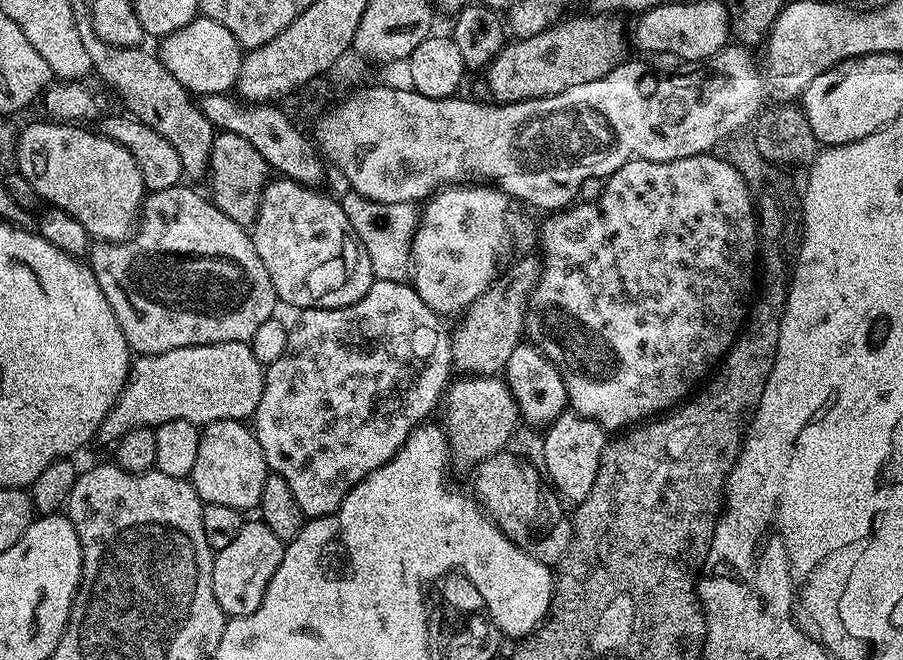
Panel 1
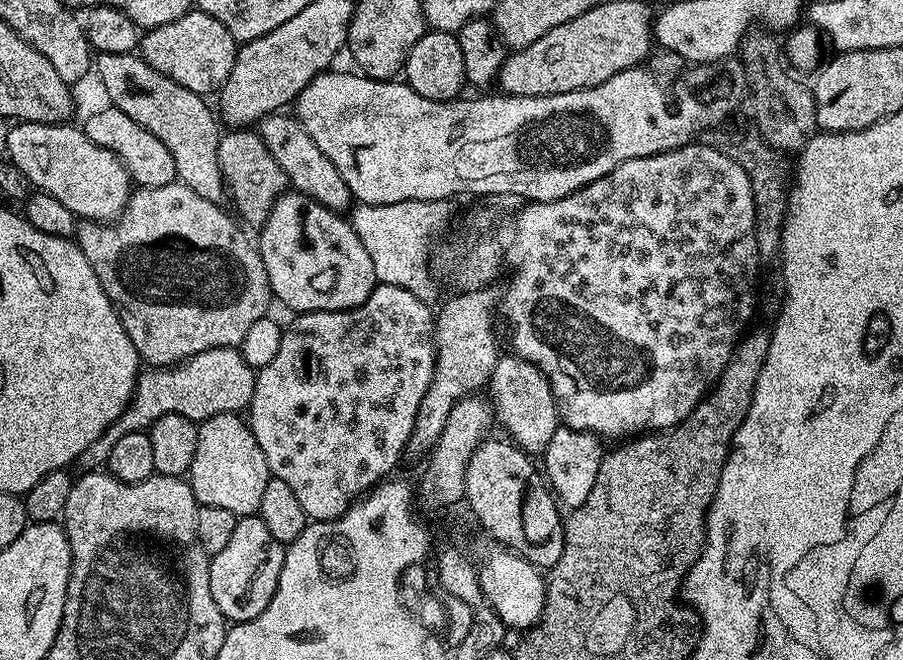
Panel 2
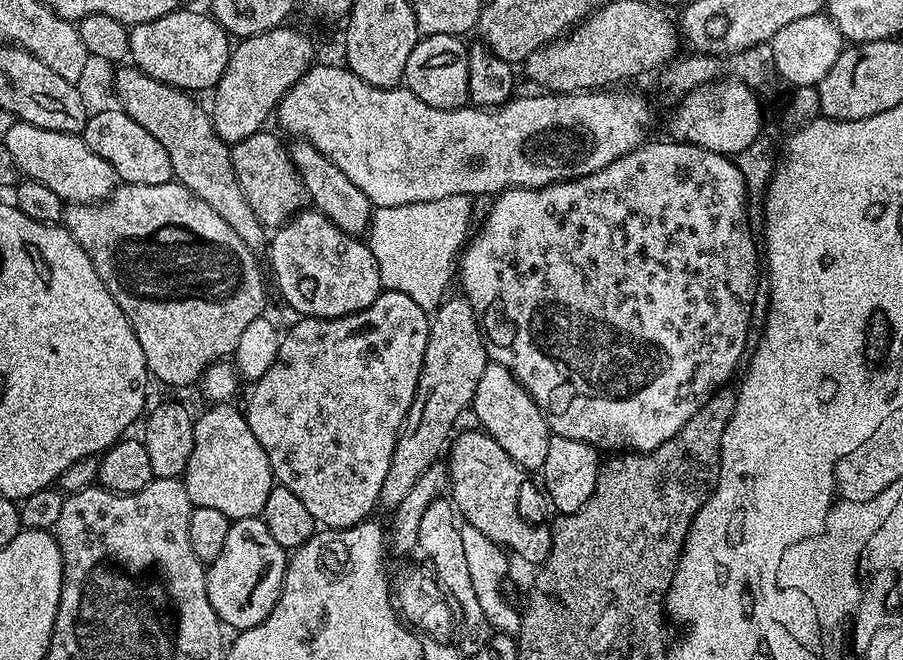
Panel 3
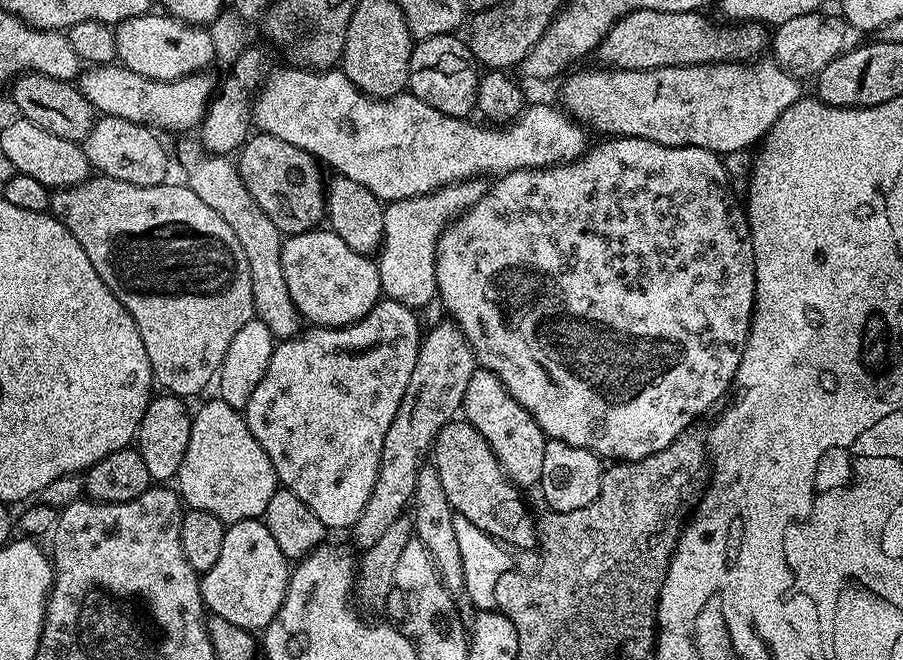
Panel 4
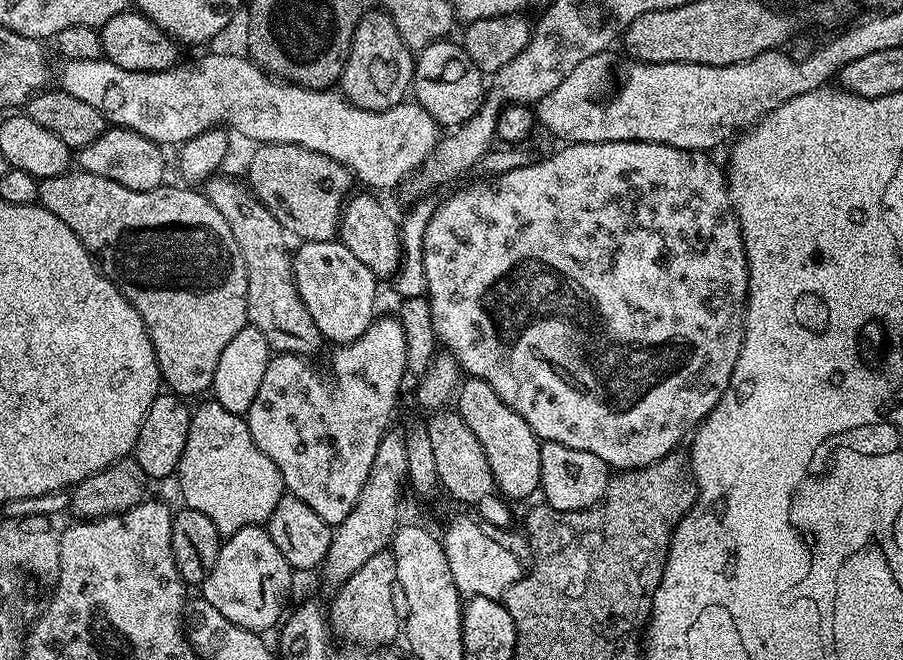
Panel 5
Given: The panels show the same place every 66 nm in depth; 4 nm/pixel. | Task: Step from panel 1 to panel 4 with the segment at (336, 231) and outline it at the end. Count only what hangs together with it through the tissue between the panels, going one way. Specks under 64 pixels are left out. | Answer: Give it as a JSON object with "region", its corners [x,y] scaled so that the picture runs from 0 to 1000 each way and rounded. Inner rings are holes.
{"region":[[[362,344],[320,356],[310,371],[310,395],[320,448],[342,492],[379,497],[400,485],[422,453],[417,395],[388,379],[388,373]]]}

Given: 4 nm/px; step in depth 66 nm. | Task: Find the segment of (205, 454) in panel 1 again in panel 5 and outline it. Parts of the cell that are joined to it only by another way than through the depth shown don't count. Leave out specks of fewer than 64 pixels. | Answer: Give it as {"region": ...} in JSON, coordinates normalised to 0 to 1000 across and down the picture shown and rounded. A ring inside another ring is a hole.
{"region":[[[231,609],[213,624],[206,682],[202,682],[197,723],[203,762],[228,779],[245,814],[258,812],[269,800],[296,795],[303,767],[317,748],[308,706],[286,682],[275,650],[274,635]]]}

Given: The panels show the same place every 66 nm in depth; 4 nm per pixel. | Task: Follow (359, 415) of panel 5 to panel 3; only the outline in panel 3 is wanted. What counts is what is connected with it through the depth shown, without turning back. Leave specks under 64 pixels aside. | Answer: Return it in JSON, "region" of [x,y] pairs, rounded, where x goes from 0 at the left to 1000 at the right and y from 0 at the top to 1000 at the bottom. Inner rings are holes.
{"region":[[[425,439],[419,452],[414,452],[410,464],[386,479],[374,482],[343,479],[329,483],[329,486],[319,505],[316,502],[311,508],[302,553],[278,583],[279,595],[275,600],[275,618],[272,617],[275,644],[277,652],[281,652],[281,664],[290,670],[290,682],[295,682],[295,694],[301,708],[305,732],[309,738],[330,748],[330,755],[339,765],[339,773],[343,773],[351,795],[359,800],[390,800],[393,794],[409,786],[413,780],[412,774],[419,770],[423,733],[432,709],[437,670],[447,647],[447,635],[454,621],[455,611],[458,609],[460,588],[463,585],[464,567],[468,558],[468,538],[472,536],[476,479],[467,470],[467,464],[463,464],[463,458],[450,452],[450,445]]]}

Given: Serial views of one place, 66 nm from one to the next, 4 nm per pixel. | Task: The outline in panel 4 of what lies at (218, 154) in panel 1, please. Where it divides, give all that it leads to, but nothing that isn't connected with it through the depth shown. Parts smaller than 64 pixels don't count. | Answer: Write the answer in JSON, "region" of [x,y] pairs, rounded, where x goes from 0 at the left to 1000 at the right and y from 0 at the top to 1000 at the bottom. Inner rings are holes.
{"region":[[[289,198],[276,205],[270,223],[265,226],[265,236],[266,268],[272,288],[310,353],[344,352],[360,332],[361,267],[354,262],[357,255],[349,236]]]}

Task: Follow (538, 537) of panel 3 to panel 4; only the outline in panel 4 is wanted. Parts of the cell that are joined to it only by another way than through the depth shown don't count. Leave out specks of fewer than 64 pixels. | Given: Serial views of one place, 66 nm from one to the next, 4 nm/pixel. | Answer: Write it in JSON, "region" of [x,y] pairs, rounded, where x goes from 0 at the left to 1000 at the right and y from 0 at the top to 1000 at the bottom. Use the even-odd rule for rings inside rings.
{"region":[[[504,633],[489,645],[483,667],[478,671],[476,697],[485,712],[485,724],[489,724],[489,742],[494,747],[494,761],[498,761],[502,777],[516,785],[530,803],[564,832],[595,829],[596,794],[591,782],[589,788],[579,755],[576,753],[577,741],[559,721],[557,709],[549,698],[547,682],[543,682],[538,664],[534,664],[534,658],[529,658],[529,652],[525,652],[523,642],[513,633]]]}

